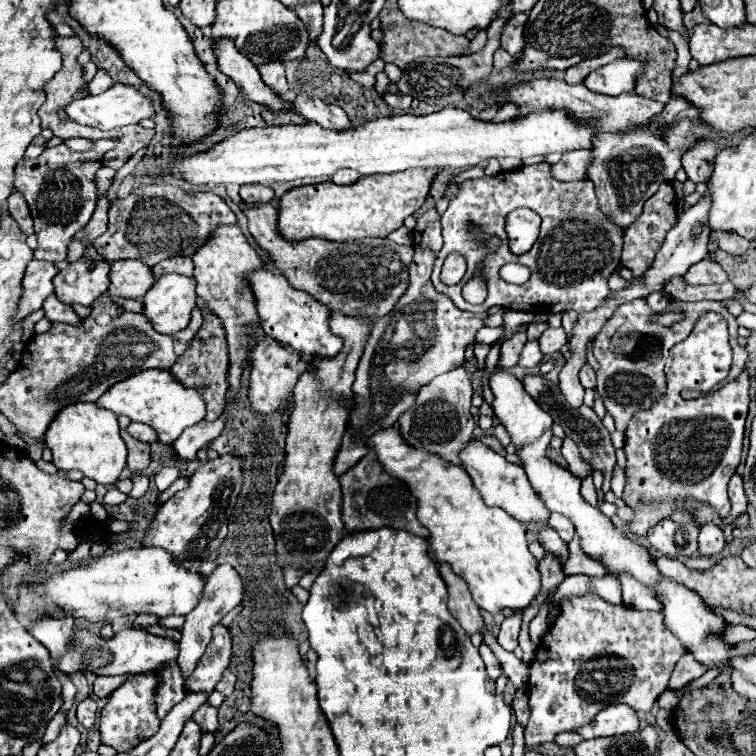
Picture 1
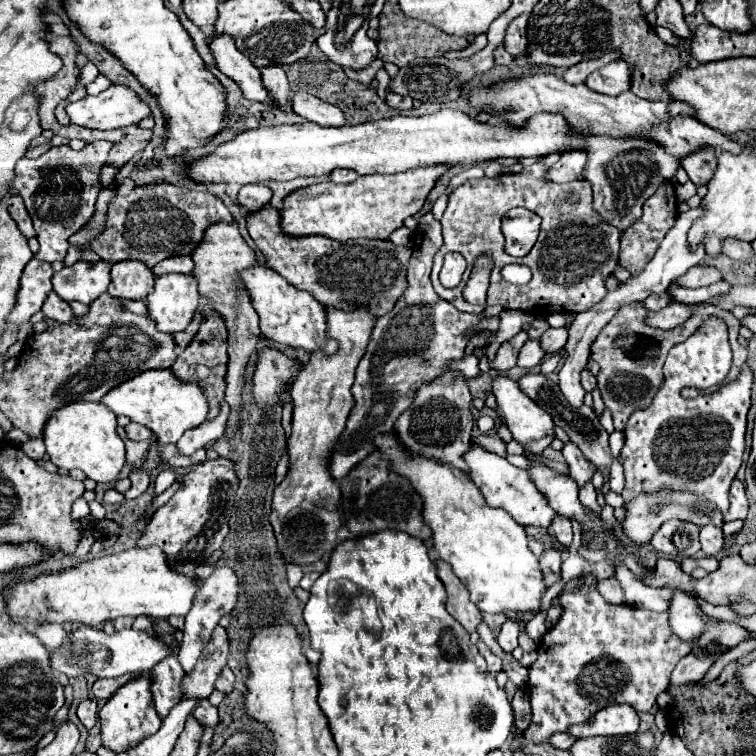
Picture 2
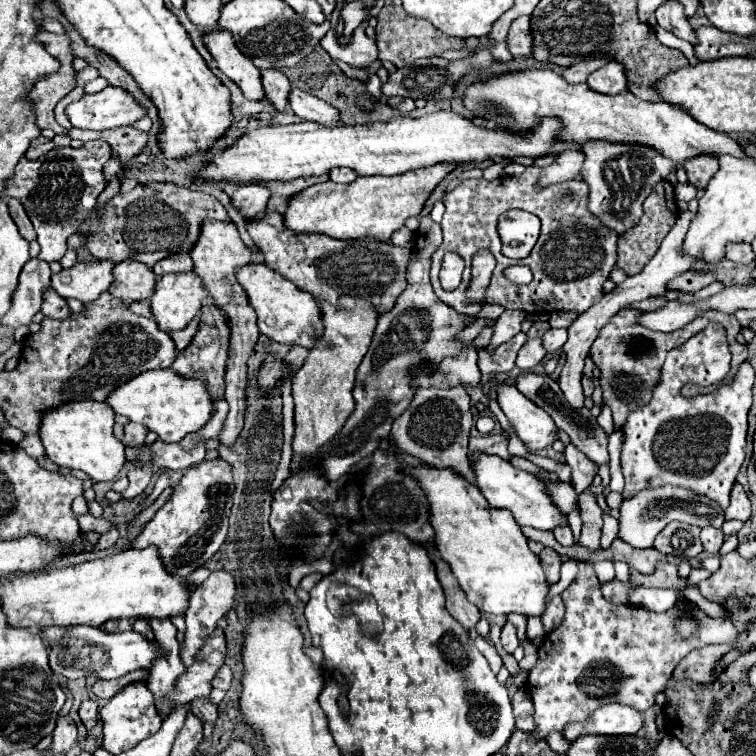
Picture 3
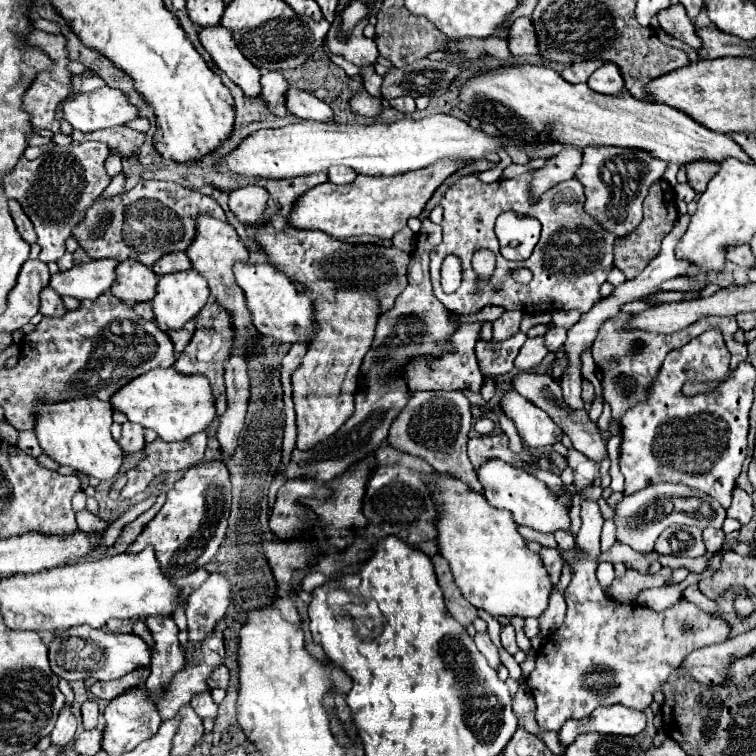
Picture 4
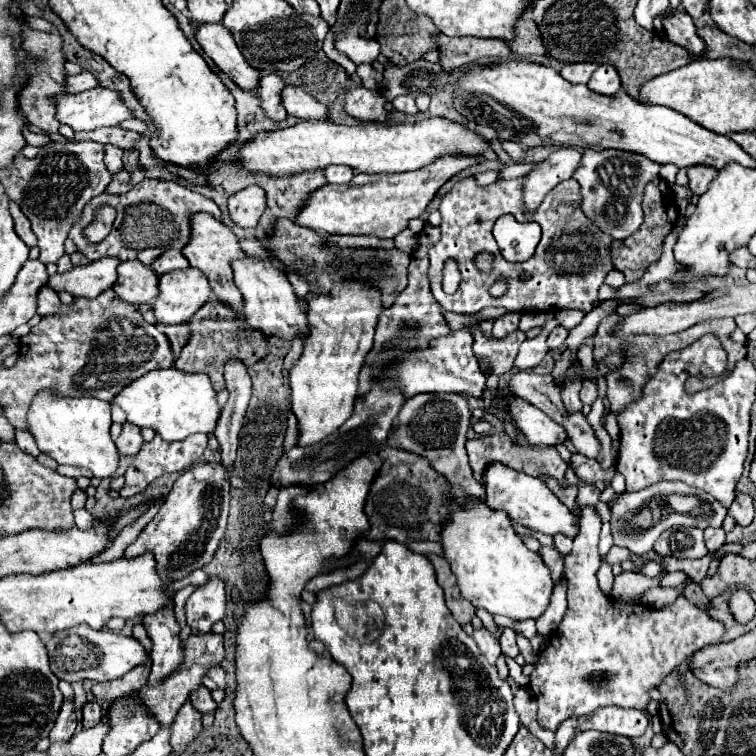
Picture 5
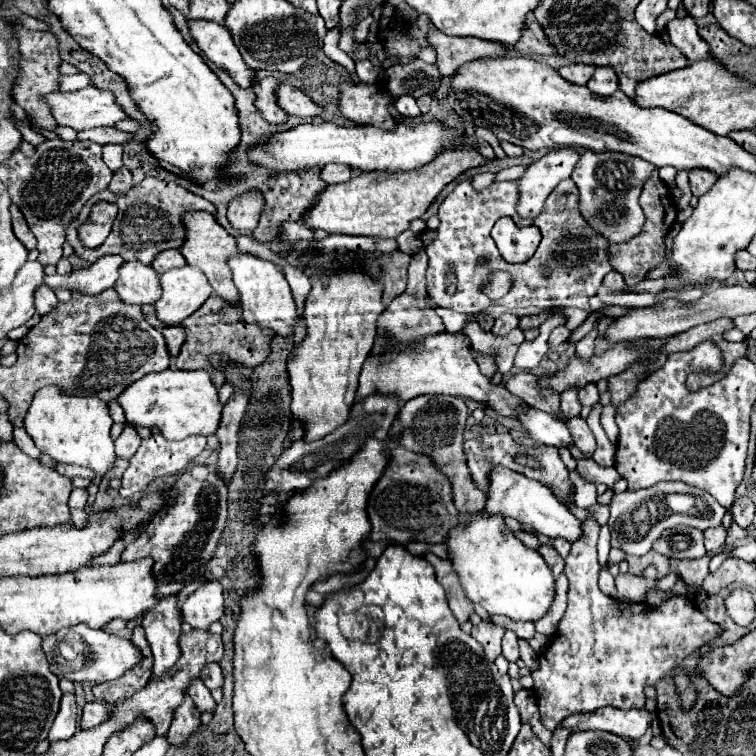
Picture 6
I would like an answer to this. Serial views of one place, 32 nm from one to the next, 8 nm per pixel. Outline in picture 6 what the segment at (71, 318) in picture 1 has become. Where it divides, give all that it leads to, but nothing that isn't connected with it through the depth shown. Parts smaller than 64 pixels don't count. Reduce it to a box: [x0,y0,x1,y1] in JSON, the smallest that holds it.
[34,284,58,316]

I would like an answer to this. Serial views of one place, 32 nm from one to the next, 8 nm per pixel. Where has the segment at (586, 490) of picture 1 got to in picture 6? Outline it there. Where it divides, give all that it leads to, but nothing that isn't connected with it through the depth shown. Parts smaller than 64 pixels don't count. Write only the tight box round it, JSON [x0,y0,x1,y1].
[532,514,720,730]

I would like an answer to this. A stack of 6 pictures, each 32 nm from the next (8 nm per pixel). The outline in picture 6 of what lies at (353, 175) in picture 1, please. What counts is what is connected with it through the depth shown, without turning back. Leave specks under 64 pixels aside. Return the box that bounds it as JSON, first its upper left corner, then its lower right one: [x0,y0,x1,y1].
[322,164,352,184]

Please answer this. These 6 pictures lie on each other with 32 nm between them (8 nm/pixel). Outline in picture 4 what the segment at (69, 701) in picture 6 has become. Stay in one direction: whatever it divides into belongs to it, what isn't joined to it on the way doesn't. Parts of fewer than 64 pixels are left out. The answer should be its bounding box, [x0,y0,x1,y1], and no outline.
[50,708,76,748]

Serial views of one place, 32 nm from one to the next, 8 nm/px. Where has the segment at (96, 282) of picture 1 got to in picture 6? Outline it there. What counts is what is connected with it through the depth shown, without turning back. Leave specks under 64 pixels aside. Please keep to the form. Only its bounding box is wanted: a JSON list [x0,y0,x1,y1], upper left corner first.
[44,256,124,296]

